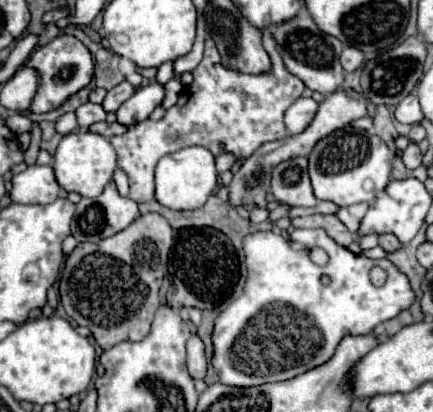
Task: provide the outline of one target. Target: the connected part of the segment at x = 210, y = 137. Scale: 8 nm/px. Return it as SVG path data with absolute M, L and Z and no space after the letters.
M263 29L263 47L271 55L273 69L267 75L243 75L221 67L217 47L211 39L205 41L203 59L193 71L193 83L181 93L175 107L167 109L159 121L147 119L127 129L123 135L113 135L109 143L117 151L117 167L129 177L129 199L145 203L153 199L153 169L157 161L173 151L189 145L201 145L219 157L223 151L231 153L237 163L249 157L259 145L287 137L283 115L285 109L301 97L305 85L295 75L285 71L285 63L277 51L273 35Z

